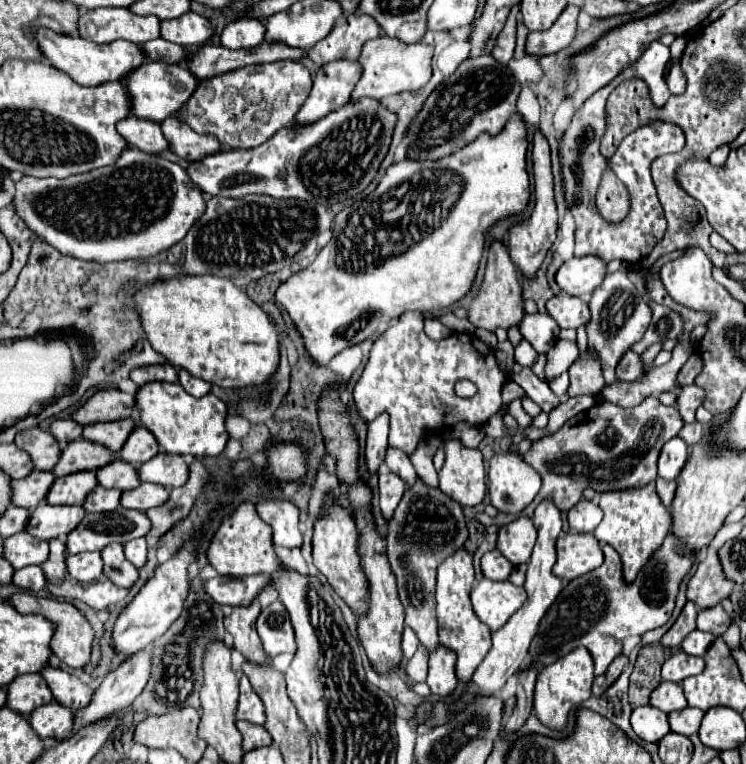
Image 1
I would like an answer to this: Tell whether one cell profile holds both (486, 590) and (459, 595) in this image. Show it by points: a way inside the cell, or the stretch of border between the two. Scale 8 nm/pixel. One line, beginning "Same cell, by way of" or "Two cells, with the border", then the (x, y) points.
Two cells, with the border (476, 584), (471, 591), (470, 602), (473, 605), (475, 615), (485, 625), (488, 625), (492, 632)

